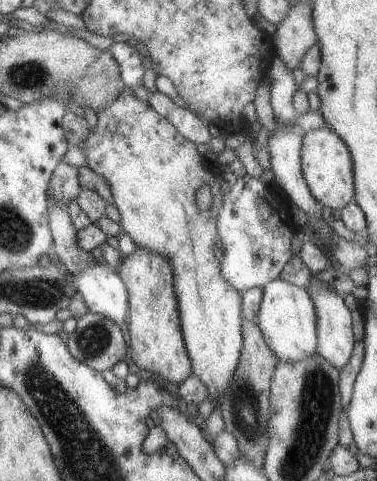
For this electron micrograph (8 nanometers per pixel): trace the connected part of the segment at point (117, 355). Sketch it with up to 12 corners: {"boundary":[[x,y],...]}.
{"boundary":[[92,311],[77,319],[67,346],[100,373],[129,353],[120,326]]}

